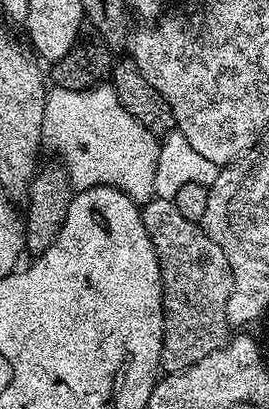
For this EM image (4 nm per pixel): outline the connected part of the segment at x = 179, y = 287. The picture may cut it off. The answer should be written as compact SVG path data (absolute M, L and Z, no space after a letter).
M154 196L141 205L143 227L147 227L147 235L151 235L151 243L155 247L155 255L159 261L161 286L163 287L163 307L165 308L165 334L163 335L163 351L161 352L161 369L165 373L178 373L206 358L213 351L219 351L230 340L231 326L227 319L227 305L233 294L233 269L223 250L208 237L204 228L191 219L183 219L175 208L175 203L167 197Z

